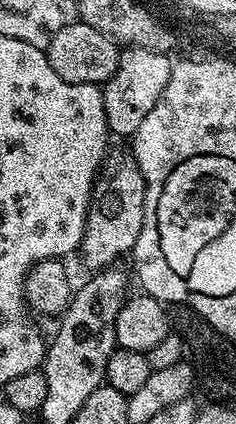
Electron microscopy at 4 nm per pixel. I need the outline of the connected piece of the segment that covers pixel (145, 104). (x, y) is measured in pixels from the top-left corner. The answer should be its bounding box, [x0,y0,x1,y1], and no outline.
[99,47,174,139]

